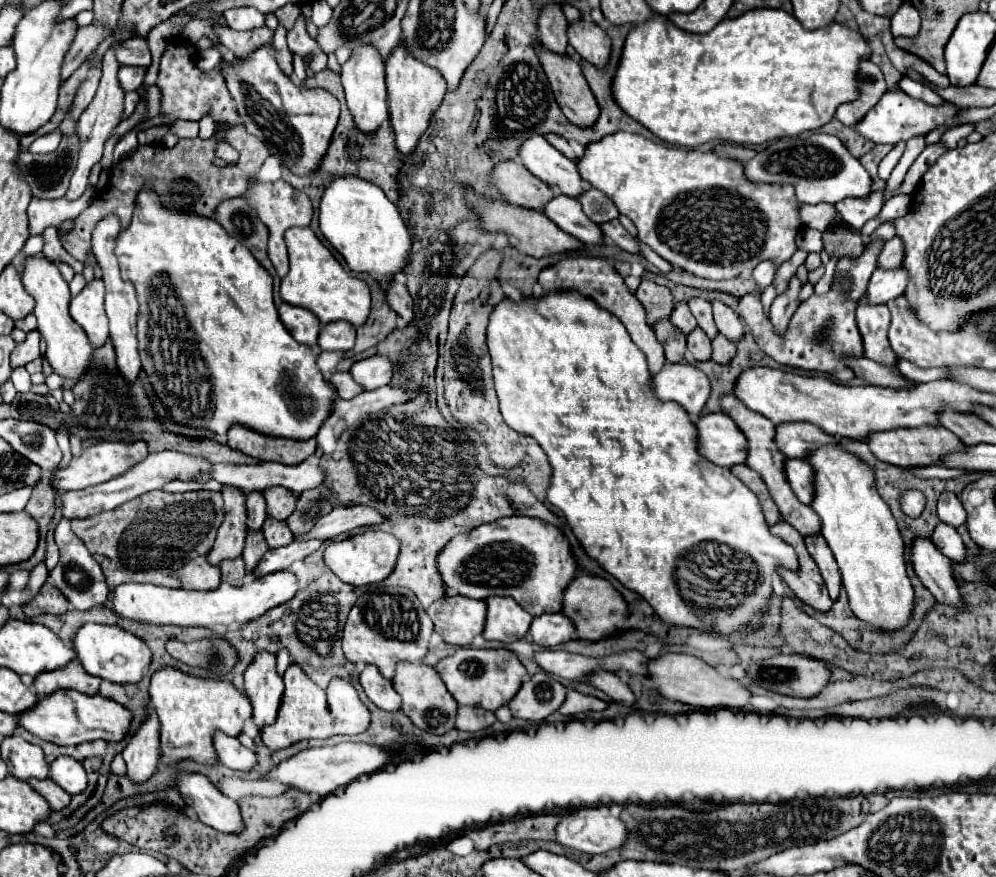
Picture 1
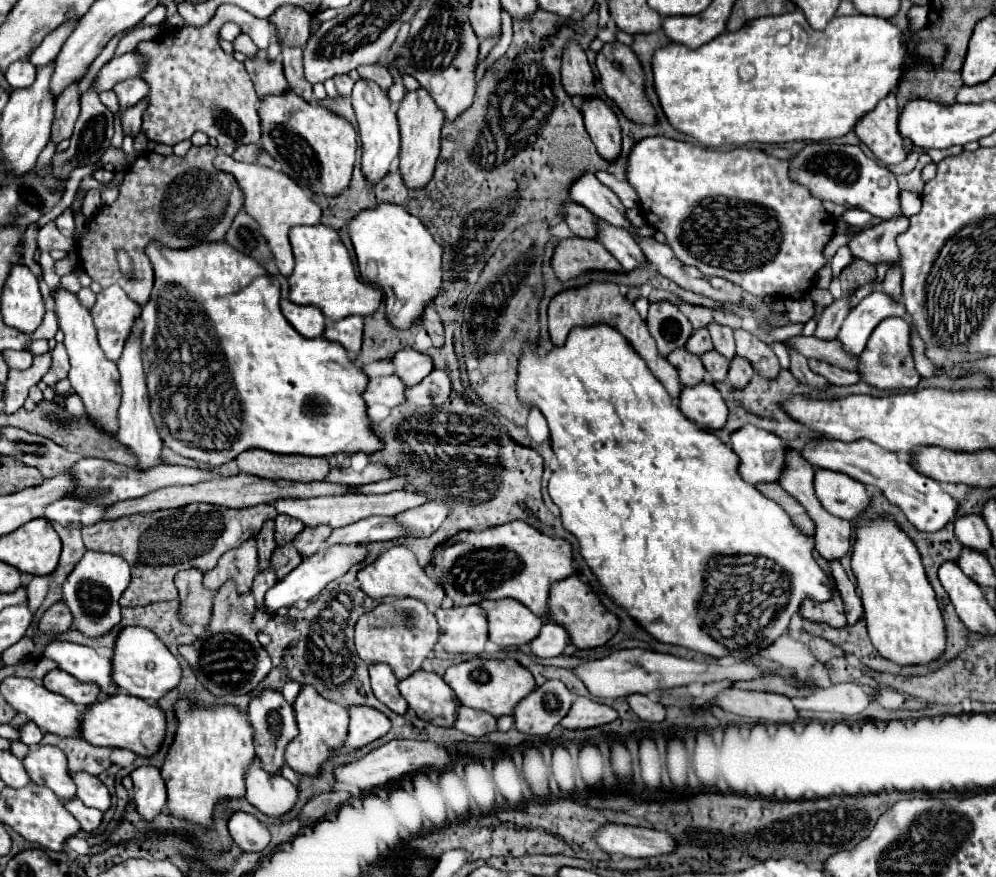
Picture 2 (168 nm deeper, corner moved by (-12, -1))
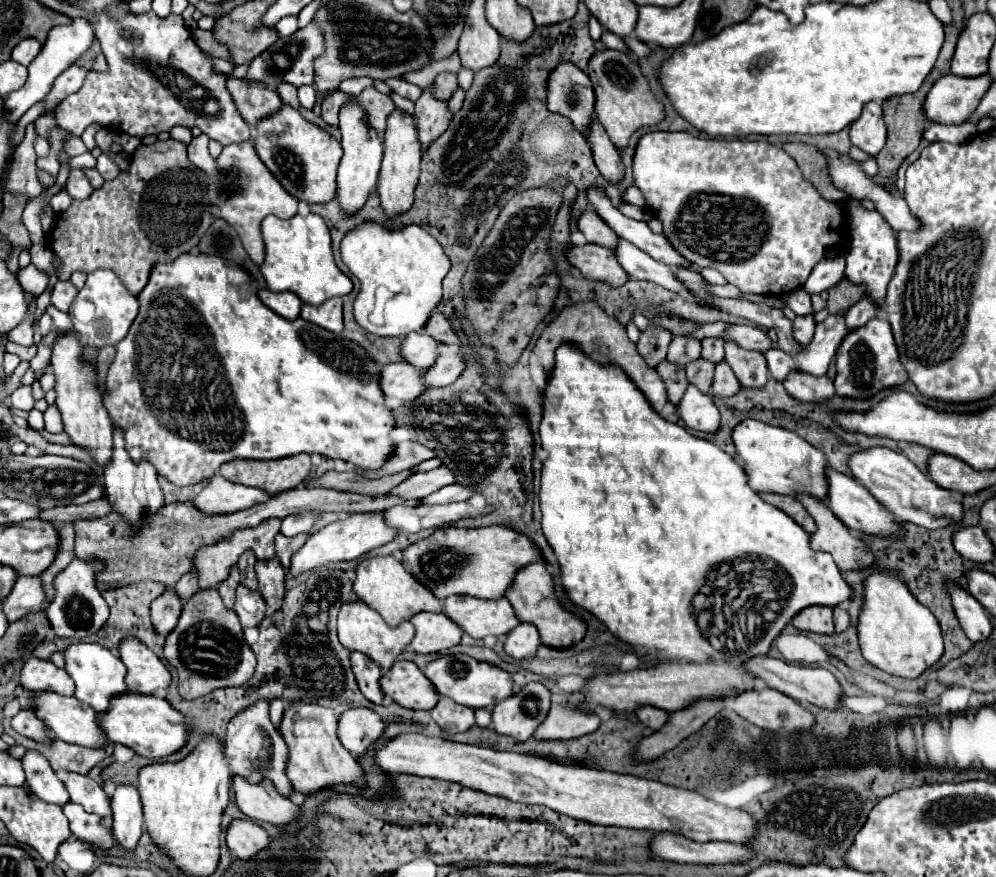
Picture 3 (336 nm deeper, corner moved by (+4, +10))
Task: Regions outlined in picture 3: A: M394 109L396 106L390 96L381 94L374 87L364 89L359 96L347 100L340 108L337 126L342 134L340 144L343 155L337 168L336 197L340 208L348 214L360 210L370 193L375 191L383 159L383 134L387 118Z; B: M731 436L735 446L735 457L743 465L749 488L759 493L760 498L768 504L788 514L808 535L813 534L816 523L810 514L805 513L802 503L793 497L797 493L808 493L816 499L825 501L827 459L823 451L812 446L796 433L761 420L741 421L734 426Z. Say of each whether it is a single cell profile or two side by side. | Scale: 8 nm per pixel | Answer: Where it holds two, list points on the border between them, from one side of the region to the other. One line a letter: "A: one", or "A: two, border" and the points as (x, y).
A: two, border (354, 98), (365, 111), (367, 122), (382, 135)
B: two, border (758, 492), (774, 491), (793, 496)

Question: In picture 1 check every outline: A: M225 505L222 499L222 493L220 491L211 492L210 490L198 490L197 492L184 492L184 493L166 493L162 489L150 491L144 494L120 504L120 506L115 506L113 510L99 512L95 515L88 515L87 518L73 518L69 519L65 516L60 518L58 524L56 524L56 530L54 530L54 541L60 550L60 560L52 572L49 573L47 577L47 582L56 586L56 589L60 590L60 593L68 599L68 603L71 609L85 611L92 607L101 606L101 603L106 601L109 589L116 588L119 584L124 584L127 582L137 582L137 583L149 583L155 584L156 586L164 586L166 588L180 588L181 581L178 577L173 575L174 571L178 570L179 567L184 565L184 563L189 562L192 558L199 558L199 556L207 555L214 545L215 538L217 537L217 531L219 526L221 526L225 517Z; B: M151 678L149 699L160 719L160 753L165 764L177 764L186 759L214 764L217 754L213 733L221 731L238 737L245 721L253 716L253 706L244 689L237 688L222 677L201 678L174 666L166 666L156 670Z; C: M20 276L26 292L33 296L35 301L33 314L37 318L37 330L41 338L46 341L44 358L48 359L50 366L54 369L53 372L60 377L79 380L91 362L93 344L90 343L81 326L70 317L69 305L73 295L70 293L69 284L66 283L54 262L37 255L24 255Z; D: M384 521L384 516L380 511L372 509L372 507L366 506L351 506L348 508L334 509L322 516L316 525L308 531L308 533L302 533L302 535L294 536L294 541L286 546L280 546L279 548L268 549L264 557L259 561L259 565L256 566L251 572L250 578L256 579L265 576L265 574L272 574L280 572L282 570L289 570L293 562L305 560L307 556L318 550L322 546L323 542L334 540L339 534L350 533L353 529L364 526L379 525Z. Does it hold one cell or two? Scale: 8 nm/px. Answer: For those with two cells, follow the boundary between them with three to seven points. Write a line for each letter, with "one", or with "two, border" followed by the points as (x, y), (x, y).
A: two, border (71, 519), (71, 530), (83, 542), (85, 548), (99, 565), (106, 585), (109, 588)
B: one
C: one
D: two, border (294, 541), (299, 542), (307, 539), (321, 539), (323, 541)

